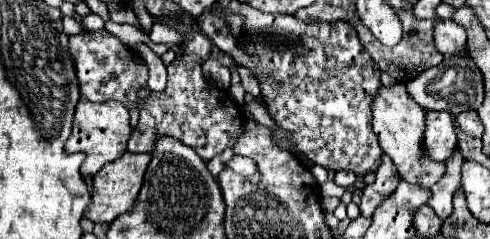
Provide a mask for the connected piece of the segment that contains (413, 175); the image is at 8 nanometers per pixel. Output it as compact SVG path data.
M395 82L393 86L381 86L371 102L373 112L373 132L379 136L379 146L385 154L389 154L399 170L401 178L407 182L415 182L419 186L433 186L443 176L443 162L433 162L423 156L421 140L425 130L425 112L423 108L407 94L403 82Z

